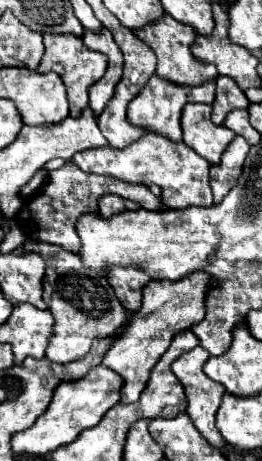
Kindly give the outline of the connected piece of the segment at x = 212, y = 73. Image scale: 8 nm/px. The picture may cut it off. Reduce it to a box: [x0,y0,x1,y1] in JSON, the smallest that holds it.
[134,16,218,86]

